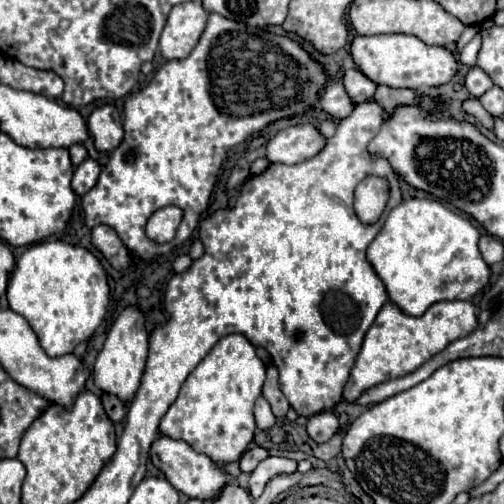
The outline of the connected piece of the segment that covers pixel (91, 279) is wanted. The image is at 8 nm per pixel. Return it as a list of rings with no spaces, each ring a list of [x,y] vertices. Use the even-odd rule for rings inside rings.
[[[61,240],[39,242],[17,260],[7,286],[7,300],[9,308],[29,322],[43,350],[49,356],[63,356],[89,340],[101,324],[109,304],[107,274],[99,258],[87,248]]]

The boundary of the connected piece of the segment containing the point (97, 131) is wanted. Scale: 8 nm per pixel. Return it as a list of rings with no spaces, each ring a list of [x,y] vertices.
[[[103,104],[95,108],[87,120],[87,126],[99,152],[111,152],[123,140],[121,114],[115,104]]]

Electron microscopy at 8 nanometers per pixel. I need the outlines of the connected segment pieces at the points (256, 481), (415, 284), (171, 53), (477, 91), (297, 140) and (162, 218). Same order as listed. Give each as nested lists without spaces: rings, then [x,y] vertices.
[[[269,456],[265,458],[253,472],[249,478],[249,492],[253,498],[259,498],[265,484],[277,476],[277,474],[291,474],[297,470],[297,462],[289,460],[289,458],[281,458],[281,456]]]
[[[411,198],[391,210],[383,230],[371,242],[367,260],[373,264],[377,276],[383,280],[391,302],[395,302],[405,314],[421,316],[431,304],[441,300],[469,300],[489,284],[491,270],[479,252],[479,232],[471,220],[451,212],[437,200]]]
[[[185,2],[173,6],[159,40],[159,50],[163,58],[167,60],[187,58],[189,52],[199,42],[199,36],[203,34],[207,16],[209,12],[203,8],[201,2]]]
[[[473,66],[467,76],[465,76],[465,88],[469,90],[471,96],[479,98],[481,94],[485,94],[489,88],[493,86],[493,80],[479,68],[479,66]]]
[[[313,124],[289,126],[267,142],[267,158],[269,162],[299,164],[317,156],[325,148],[325,142],[327,138]]]
[[[177,206],[159,208],[147,222],[147,237],[160,244],[171,241],[182,217],[183,211]]]

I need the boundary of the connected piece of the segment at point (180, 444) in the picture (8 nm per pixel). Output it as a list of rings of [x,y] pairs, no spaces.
[[[161,436],[151,444],[149,450],[149,458],[151,462],[165,474],[165,478],[183,494],[187,494],[189,498],[201,498],[201,500],[209,500],[213,496],[217,496],[221,492],[221,488],[229,482],[233,482],[231,476],[225,474],[225,470],[221,466],[217,466],[211,458],[207,458],[205,454],[195,452],[187,442],[183,440],[171,440],[169,436]]]

